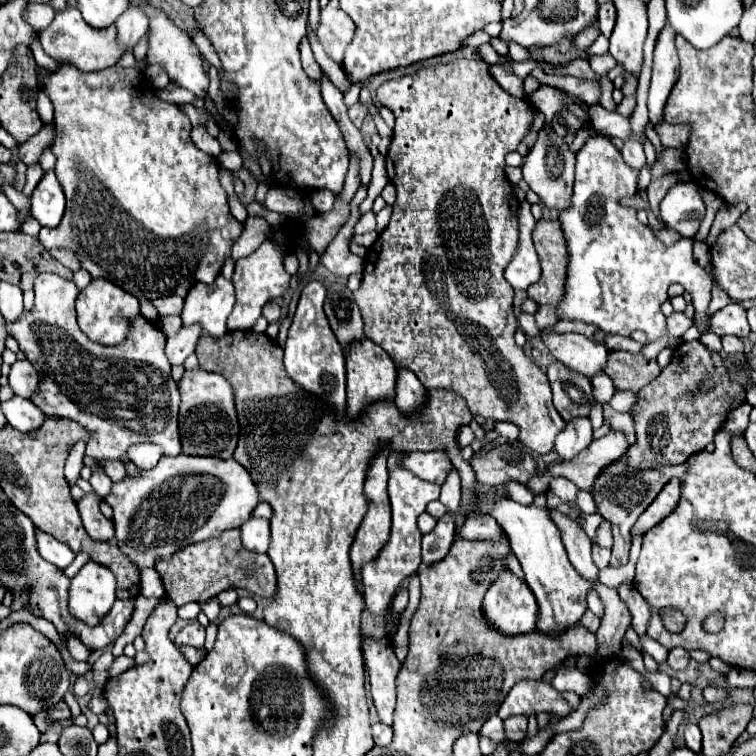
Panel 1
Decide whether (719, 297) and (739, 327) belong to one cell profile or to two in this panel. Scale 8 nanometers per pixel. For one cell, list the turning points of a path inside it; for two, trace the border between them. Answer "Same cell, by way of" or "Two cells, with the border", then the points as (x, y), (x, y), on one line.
Two cells, with the border (711, 315), (714, 314), (714, 312), (717, 312), (718, 310), (724, 308), (724, 306), (728, 306), (728, 304), (733, 303)

